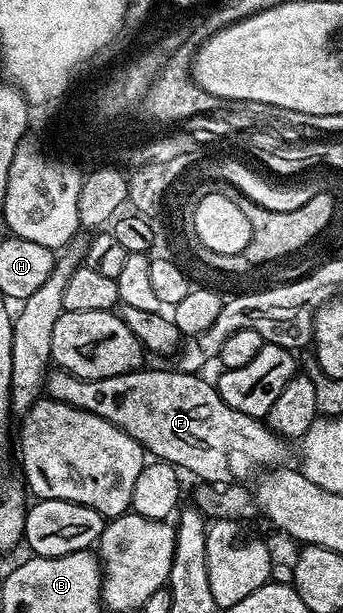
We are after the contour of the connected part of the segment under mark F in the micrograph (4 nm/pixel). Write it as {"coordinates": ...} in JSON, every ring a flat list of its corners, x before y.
{"coordinates":[[55,367,47,374,45,393,52,401,69,403,81,411,101,415,113,427,125,431,152,458,168,461,184,474,192,473,200,482,214,483,222,487,246,482,250,473,270,471,282,466,287,457,288,442,278,437,260,418,245,415,245,411,233,411,225,399,221,399,218,388,199,377,198,373,183,373,176,367,170,369,136,369,125,375,109,375,109,379,81,379]]}

